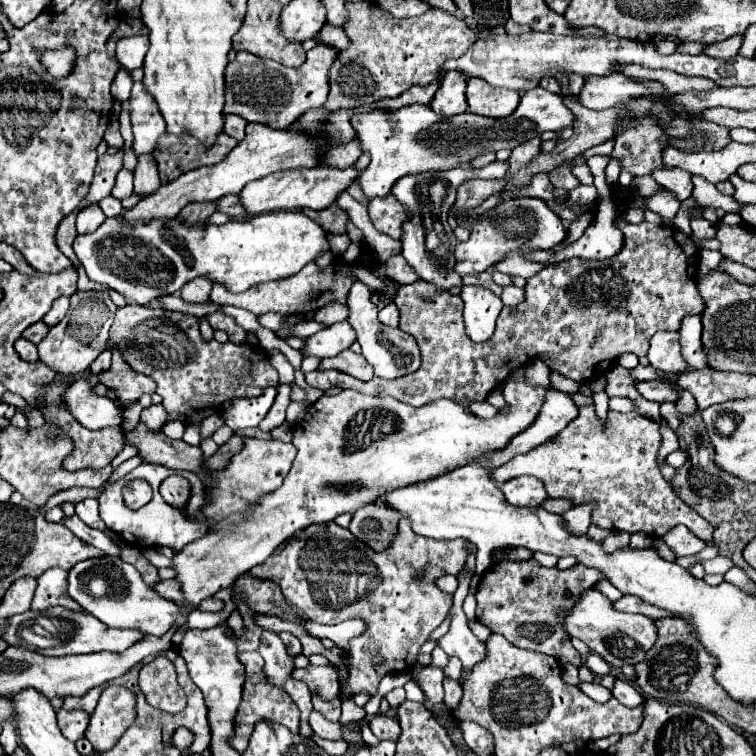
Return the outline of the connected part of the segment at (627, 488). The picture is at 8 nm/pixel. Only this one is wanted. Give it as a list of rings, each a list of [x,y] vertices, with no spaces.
[[[585,406],[579,410],[579,416],[575,420],[571,420],[557,436],[553,436],[549,442],[529,450],[527,454],[517,454],[513,456],[509,462],[491,468],[489,476],[493,482],[503,484],[515,476],[535,476],[545,484],[547,496],[549,498],[567,498],[573,502],[573,506],[585,504],[589,500],[595,500],[599,506],[593,512],[593,522],[603,526],[603,528],[611,528],[611,530],[625,530],[625,532],[647,532],[653,538],[661,538],[665,536],[671,528],[683,524],[687,526],[695,536],[699,536],[701,540],[711,540],[711,524],[701,518],[695,510],[691,510],[673,490],[673,486],[661,476],[661,470],[657,466],[657,452],[661,446],[661,432],[659,432],[661,424],[641,416],[639,412],[631,410],[627,414],[623,412],[611,412],[607,420],[603,422],[601,418],[597,418],[595,408],[593,406]]]

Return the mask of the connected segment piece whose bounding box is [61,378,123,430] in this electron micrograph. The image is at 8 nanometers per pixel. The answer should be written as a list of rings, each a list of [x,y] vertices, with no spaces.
[[[85,378],[74,381],[66,390],[61,406],[89,430],[119,426],[123,420],[123,408],[115,400],[95,394],[91,382]]]

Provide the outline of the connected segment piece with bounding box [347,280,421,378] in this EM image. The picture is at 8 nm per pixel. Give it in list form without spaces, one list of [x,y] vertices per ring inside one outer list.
[[[357,280],[351,287],[347,306],[349,306],[349,324],[357,332],[357,340],[363,348],[363,356],[375,368],[375,374],[381,378],[397,378],[407,372],[415,372],[421,366],[421,350],[417,340],[411,334],[405,334],[401,328],[389,328],[377,320],[377,306],[373,304],[373,290]]]

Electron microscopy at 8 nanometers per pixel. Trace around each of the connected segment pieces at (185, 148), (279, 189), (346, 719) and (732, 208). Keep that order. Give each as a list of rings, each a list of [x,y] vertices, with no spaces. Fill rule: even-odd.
[[[223,131],[219,133],[211,148],[201,148],[201,142],[197,142],[195,138],[173,140],[169,132],[163,134],[157,140],[157,146],[153,152],[159,164],[161,182],[163,184],[171,182],[181,174],[199,166],[213,166],[215,162],[221,162],[237,144],[237,140],[227,136]]]
[[[315,166],[309,170],[293,170],[293,172],[283,172],[283,174],[271,174],[267,178],[249,182],[241,190],[239,198],[241,198],[241,206],[251,216],[267,214],[273,210],[297,210],[297,208],[323,210],[323,206],[329,206],[335,202],[335,198],[351,184],[351,180],[355,176],[357,176],[355,168],[335,170],[335,168],[325,168],[325,166]]]
[[[351,700],[343,702],[343,716],[341,716],[341,724],[353,724],[353,722],[361,722],[365,718],[365,710],[355,706]]]
[[[693,174],[691,180],[693,180],[691,198],[699,206],[705,206],[705,208],[707,206],[711,206],[711,208],[723,208],[725,212],[739,212],[739,204],[735,202],[735,198],[731,198],[727,194],[721,194],[715,184],[707,182],[703,176],[697,176],[697,174]]]

